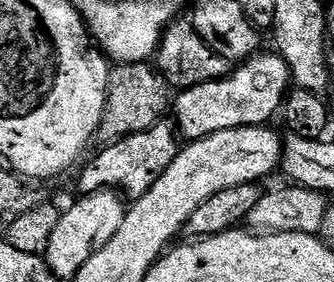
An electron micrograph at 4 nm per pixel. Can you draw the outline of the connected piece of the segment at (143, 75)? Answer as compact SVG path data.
M152 63L117 64L109 74L109 103L101 119L99 140L102 145L113 144L116 140L131 134L146 132L162 119L165 111L171 108L171 89Z

